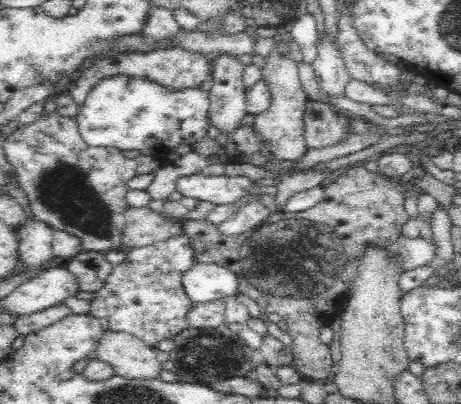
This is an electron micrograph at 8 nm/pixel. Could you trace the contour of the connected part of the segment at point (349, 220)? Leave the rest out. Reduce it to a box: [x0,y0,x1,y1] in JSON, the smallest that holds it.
[176,166,409,383]

